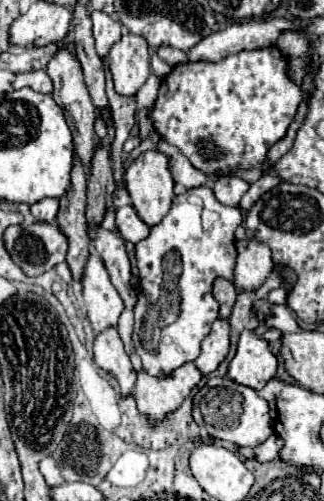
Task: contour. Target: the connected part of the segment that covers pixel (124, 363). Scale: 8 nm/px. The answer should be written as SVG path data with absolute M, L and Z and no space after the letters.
M105 329L101 335L97 335L93 353L95 353L95 363L103 371L107 371L109 375L115 377L119 395L123 399L129 397L133 393L137 373L131 367L131 361L123 349L123 341L121 341L117 329Z

